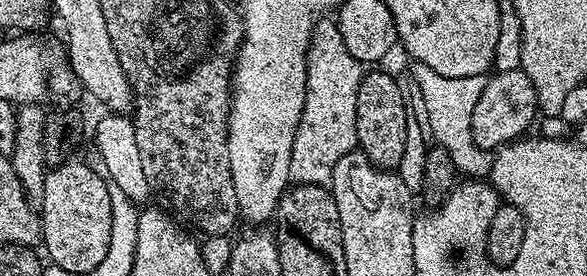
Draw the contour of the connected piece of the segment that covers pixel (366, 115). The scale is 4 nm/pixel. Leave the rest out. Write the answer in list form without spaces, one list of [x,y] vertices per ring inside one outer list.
[[[364,72],[357,89],[356,139],[358,148],[378,169],[398,170],[405,152],[407,98],[404,86],[399,86],[387,73]]]

